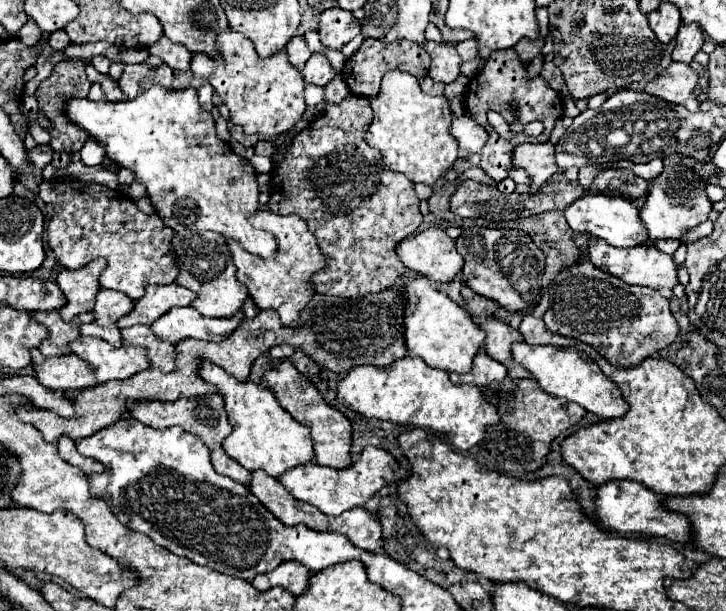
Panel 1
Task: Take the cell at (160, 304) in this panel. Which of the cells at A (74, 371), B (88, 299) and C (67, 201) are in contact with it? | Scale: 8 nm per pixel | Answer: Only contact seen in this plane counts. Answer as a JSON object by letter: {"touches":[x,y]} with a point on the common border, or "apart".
{"A":"apart","B":"apart","C":{"touches":[153,284]}}

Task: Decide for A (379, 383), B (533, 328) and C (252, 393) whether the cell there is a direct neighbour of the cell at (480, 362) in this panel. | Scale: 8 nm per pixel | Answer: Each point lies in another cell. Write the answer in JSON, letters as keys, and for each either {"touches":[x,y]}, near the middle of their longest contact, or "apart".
{"A":{"touches":[461,383]},"B":"apart","C":"apart"}

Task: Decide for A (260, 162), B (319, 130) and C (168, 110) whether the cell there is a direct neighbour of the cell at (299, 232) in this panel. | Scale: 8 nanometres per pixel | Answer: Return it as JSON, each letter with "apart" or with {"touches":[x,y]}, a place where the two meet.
{"A":"apart","B":{"touches":[312,235]},"C":{"touches":[265,257]}}

